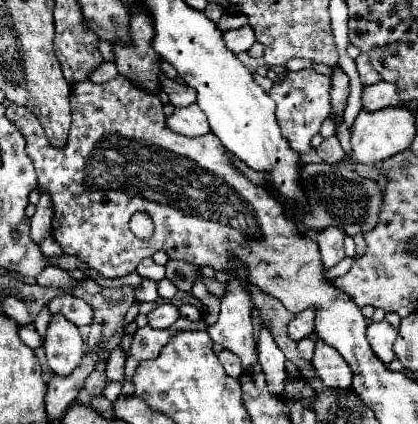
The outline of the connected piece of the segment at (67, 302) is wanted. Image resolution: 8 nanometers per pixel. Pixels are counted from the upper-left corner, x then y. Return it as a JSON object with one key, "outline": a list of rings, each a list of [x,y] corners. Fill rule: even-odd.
{"outline":[[[61,294],[61,296],[53,298],[49,302],[49,312],[51,312],[51,316],[57,316],[57,314],[65,316],[75,326],[85,326],[85,324],[93,322],[91,306],[71,294]]]}

